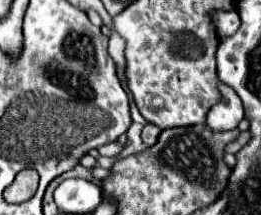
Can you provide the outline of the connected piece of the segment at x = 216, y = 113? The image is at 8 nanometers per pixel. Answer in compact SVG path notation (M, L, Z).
M220 83L220 91L222 91L222 101L208 111L206 125L212 131L230 131L236 129L238 123L242 121L244 109L240 97L228 85Z

